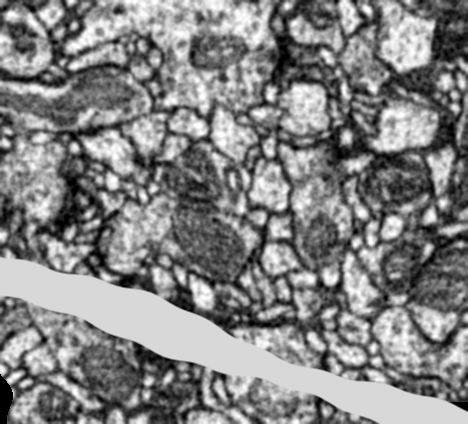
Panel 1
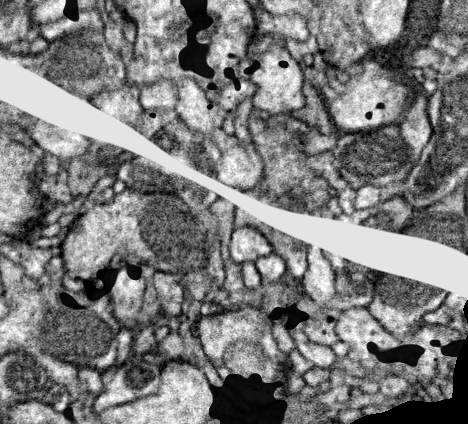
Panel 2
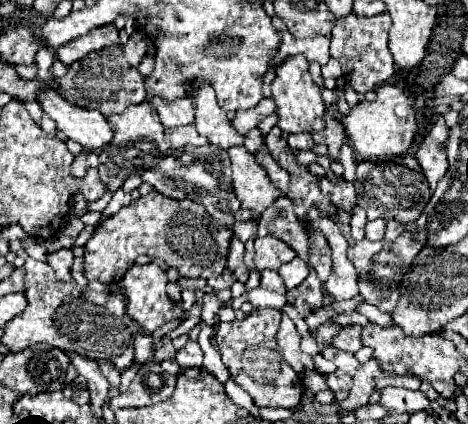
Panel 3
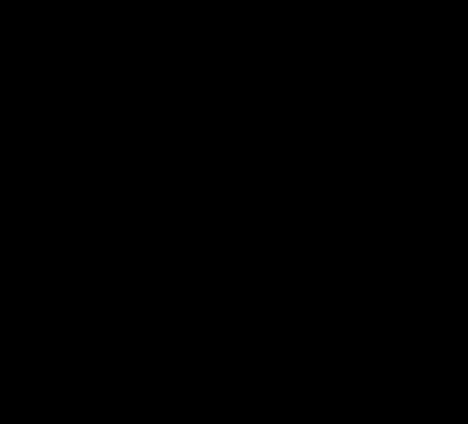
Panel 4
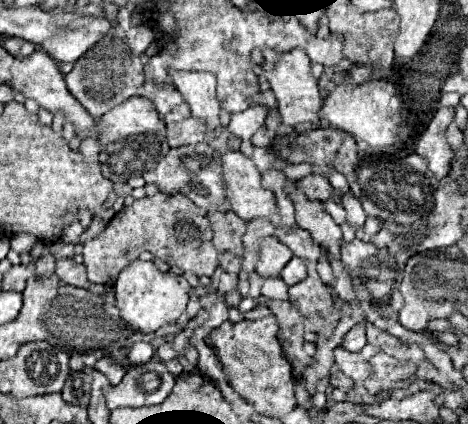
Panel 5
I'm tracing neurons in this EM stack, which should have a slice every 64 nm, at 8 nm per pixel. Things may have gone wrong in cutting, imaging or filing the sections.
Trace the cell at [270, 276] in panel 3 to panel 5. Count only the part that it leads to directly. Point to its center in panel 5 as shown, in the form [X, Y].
[274, 288]

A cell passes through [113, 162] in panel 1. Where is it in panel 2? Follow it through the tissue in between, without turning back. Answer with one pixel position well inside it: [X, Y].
[63, 140]

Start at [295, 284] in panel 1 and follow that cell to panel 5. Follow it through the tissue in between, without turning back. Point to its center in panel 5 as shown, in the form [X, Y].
[297, 268]

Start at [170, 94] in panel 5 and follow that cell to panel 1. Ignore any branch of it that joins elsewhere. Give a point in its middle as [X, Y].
[187, 122]

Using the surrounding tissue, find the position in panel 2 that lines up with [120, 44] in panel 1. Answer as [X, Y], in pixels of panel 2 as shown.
[96, 15]

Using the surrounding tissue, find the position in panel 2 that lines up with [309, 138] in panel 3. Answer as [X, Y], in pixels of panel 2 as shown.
[289, 116]

